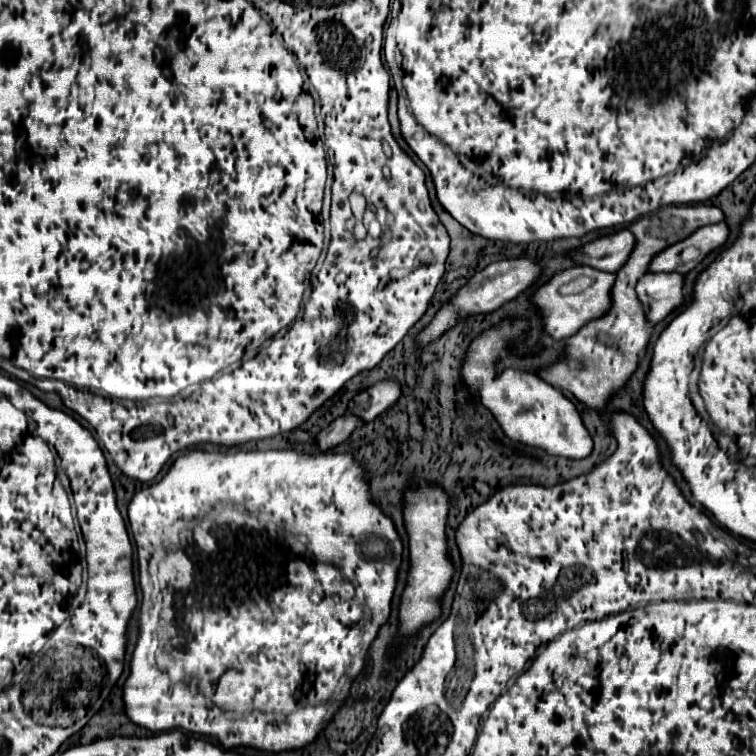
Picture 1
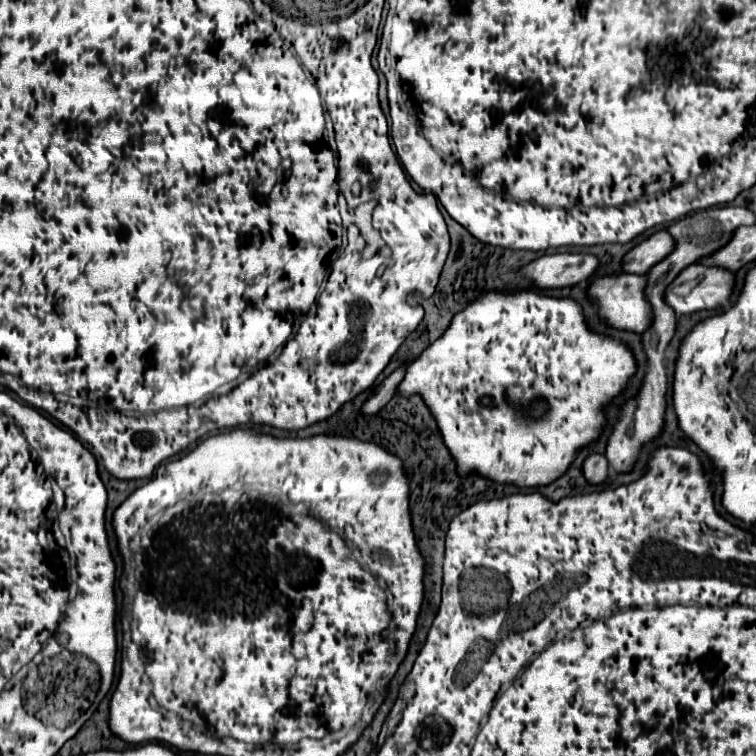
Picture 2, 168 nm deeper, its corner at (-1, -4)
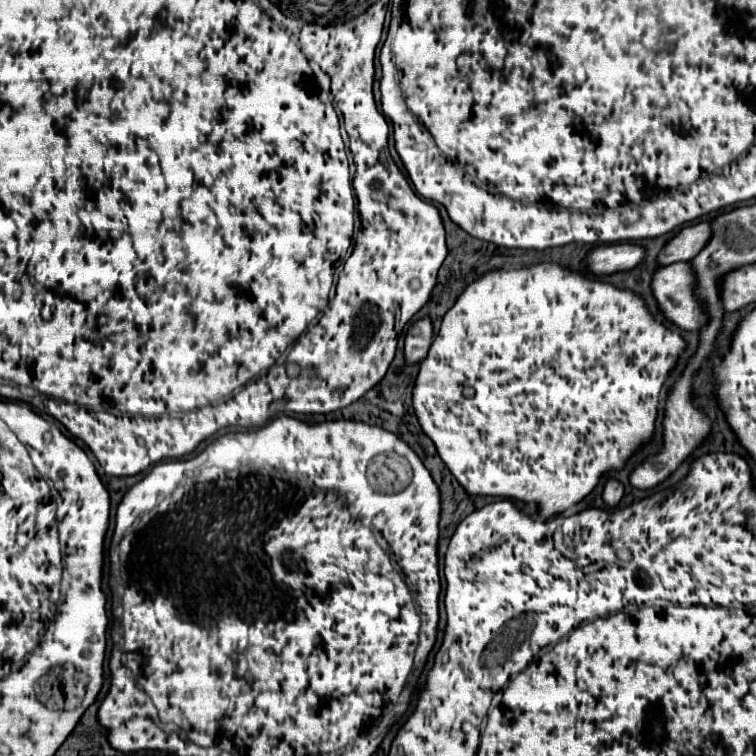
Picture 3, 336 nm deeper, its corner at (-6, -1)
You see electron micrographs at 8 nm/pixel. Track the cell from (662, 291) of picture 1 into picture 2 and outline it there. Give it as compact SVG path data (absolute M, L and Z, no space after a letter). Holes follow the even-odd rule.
M685 268L665 288L665 302L677 316L697 310L715 310L727 304L733 288L733 274L723 268Z

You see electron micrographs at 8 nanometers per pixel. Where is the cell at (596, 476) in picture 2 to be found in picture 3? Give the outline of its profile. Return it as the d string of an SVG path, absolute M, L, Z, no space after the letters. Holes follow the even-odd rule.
M610 479L610 481L606 481L606 485L604 485L604 501L606 501L606 505L608 507L618 507L618 503L622 501L622 495L624 495L624 487L622 487L622 483L618 483L618 481L614 481L614 479Z

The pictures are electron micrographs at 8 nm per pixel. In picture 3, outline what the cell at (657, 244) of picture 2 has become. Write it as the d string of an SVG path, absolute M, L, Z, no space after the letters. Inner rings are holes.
M702 221L698 225L682 229L658 255L658 261L662 265L670 265L676 261L692 261L704 247L706 241L710 241L710 223Z

